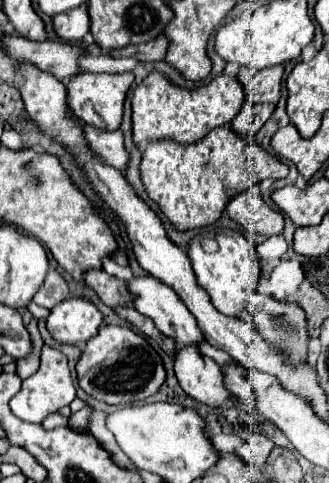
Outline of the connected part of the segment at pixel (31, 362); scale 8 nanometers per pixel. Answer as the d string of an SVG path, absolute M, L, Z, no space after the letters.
M36 347L36 353L34 353L34 355L30 355L30 357L26 357L26 359L18 359L18 361L16 361L16 363L18 363L16 373L18 373L18 377L20 377L20 379L26 379L28 375L32 375L32 373L36 371L36 367L40 365L38 355L40 355L40 349Z

